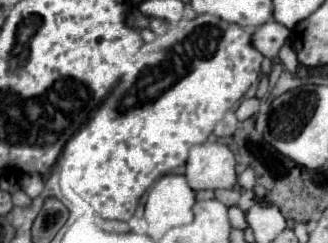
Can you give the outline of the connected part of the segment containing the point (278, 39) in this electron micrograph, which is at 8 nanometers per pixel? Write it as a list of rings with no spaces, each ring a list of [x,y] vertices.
[[[275,20],[253,30],[253,46],[267,58],[277,56],[277,52],[287,44],[287,40],[289,40],[289,30]]]

